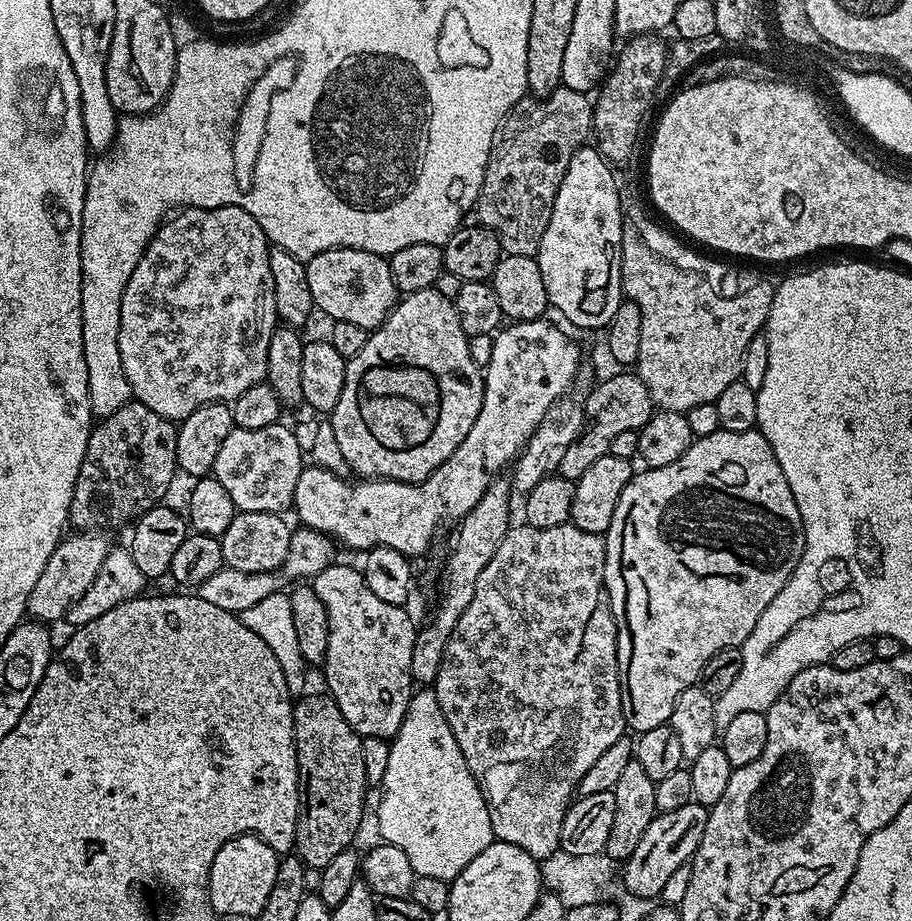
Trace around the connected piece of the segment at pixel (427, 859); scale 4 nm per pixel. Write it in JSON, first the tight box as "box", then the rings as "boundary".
{"box":[378,687,494,882],"boundary":[[[435,687],[413,691],[406,718],[402,718],[402,726],[388,749],[390,762],[384,781],[378,785],[379,839],[403,850],[417,876],[450,882],[492,844],[494,837],[490,810],[462,750],[458,750],[458,742],[454,742],[454,730],[450,730],[450,722],[446,722],[446,714],[438,706]]]}

